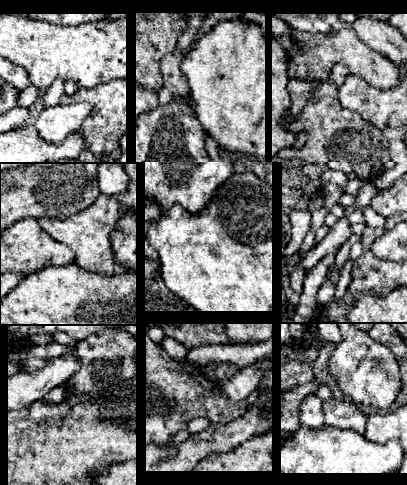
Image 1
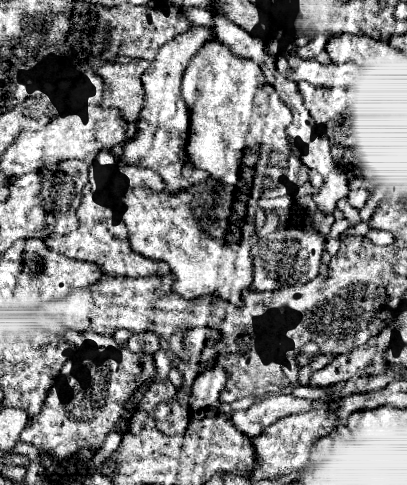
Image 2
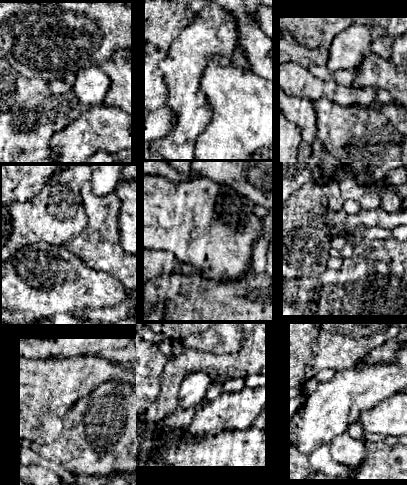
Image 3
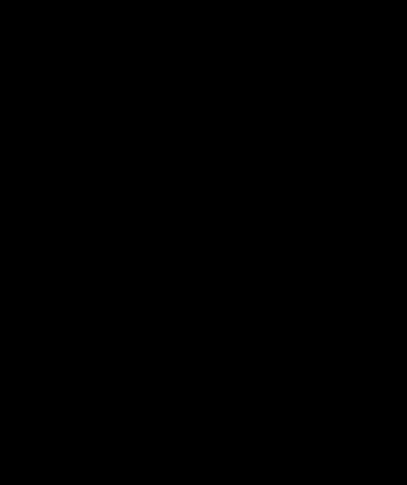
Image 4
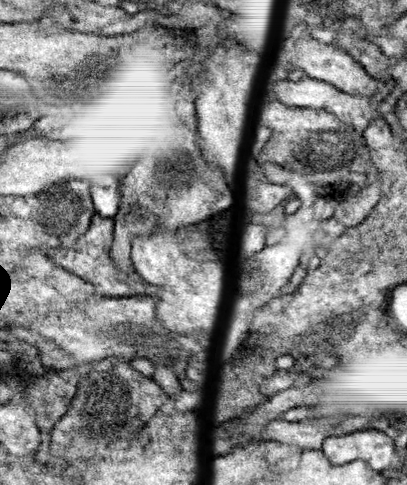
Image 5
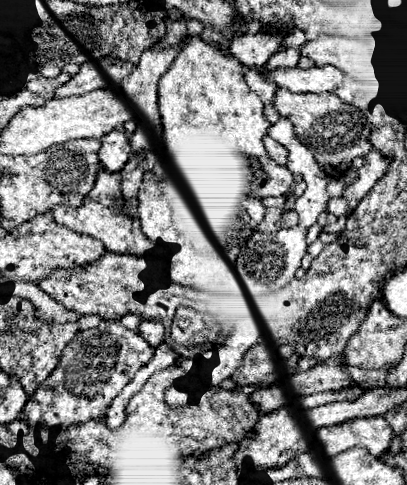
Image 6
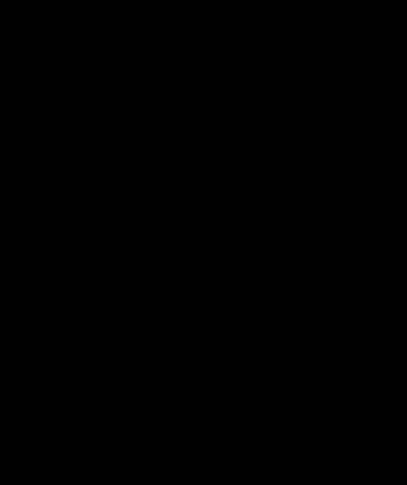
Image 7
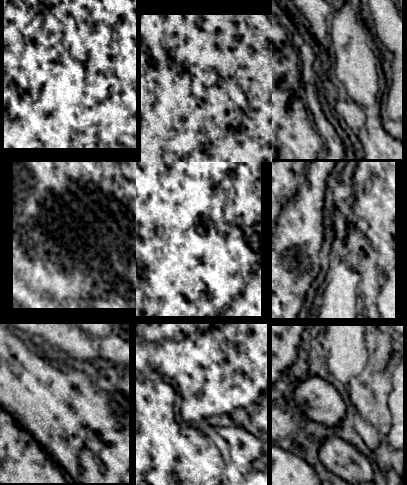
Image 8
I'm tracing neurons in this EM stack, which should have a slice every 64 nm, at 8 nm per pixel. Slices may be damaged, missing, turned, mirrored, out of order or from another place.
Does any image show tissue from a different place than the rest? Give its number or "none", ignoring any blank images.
8

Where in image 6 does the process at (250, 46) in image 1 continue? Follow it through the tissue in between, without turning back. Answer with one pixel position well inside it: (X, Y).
(214, 122)

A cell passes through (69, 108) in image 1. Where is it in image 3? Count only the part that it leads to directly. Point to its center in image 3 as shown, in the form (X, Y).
(91, 85)

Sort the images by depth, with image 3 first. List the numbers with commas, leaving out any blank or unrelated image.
3, 2, 6, 5, 1

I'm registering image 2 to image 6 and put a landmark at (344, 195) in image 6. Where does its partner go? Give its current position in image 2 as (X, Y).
(359, 189)

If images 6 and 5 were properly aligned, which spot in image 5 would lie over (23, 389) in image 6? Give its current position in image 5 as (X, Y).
(38, 429)

